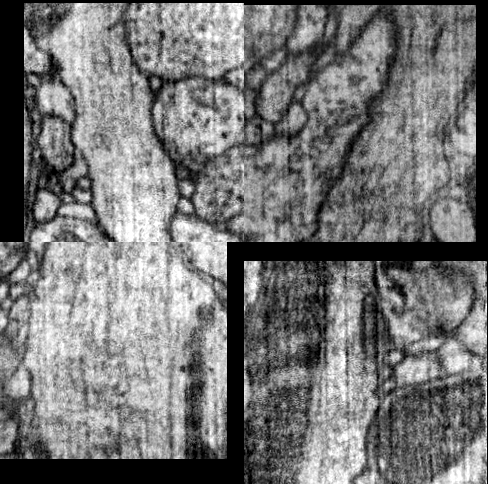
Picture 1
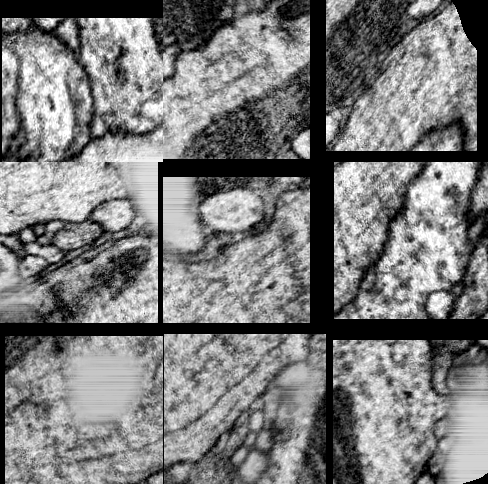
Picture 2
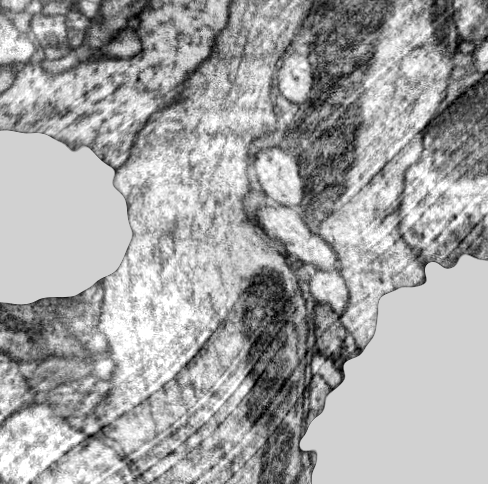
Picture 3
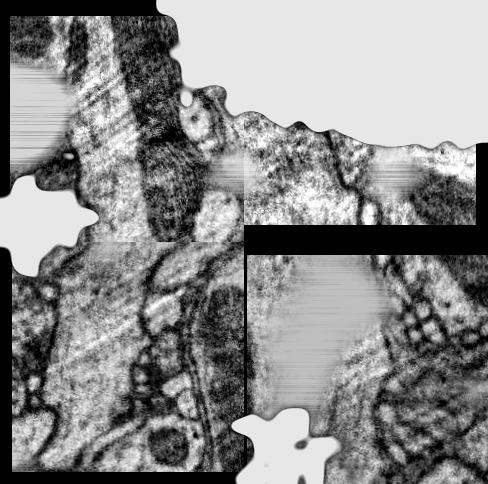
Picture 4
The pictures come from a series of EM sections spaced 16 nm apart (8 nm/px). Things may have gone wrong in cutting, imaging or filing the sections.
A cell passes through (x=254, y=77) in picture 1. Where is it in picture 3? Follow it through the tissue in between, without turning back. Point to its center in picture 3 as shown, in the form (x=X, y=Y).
(x=88, y=3)

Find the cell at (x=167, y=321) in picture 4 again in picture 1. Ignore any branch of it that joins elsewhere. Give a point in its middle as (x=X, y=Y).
(x=52, y=97)

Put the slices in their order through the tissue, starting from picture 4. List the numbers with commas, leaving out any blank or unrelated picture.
4, 3, 2, 1

